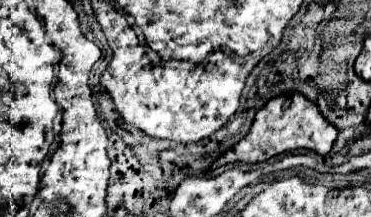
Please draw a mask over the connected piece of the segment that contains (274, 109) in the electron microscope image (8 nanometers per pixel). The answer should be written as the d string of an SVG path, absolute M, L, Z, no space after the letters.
M300 94L272 98L264 108L260 108L256 112L252 126L256 126L256 130L254 130L256 134L250 134L250 136L246 134L242 140L238 140L228 152L224 152L216 160L216 166L224 166L224 164L232 164L232 162L256 164L270 156L300 150L300 148L314 150L316 154L326 156L332 150L332 144L338 136L338 130L330 122L324 122L324 118L320 118L320 110L316 110L316 106Z

